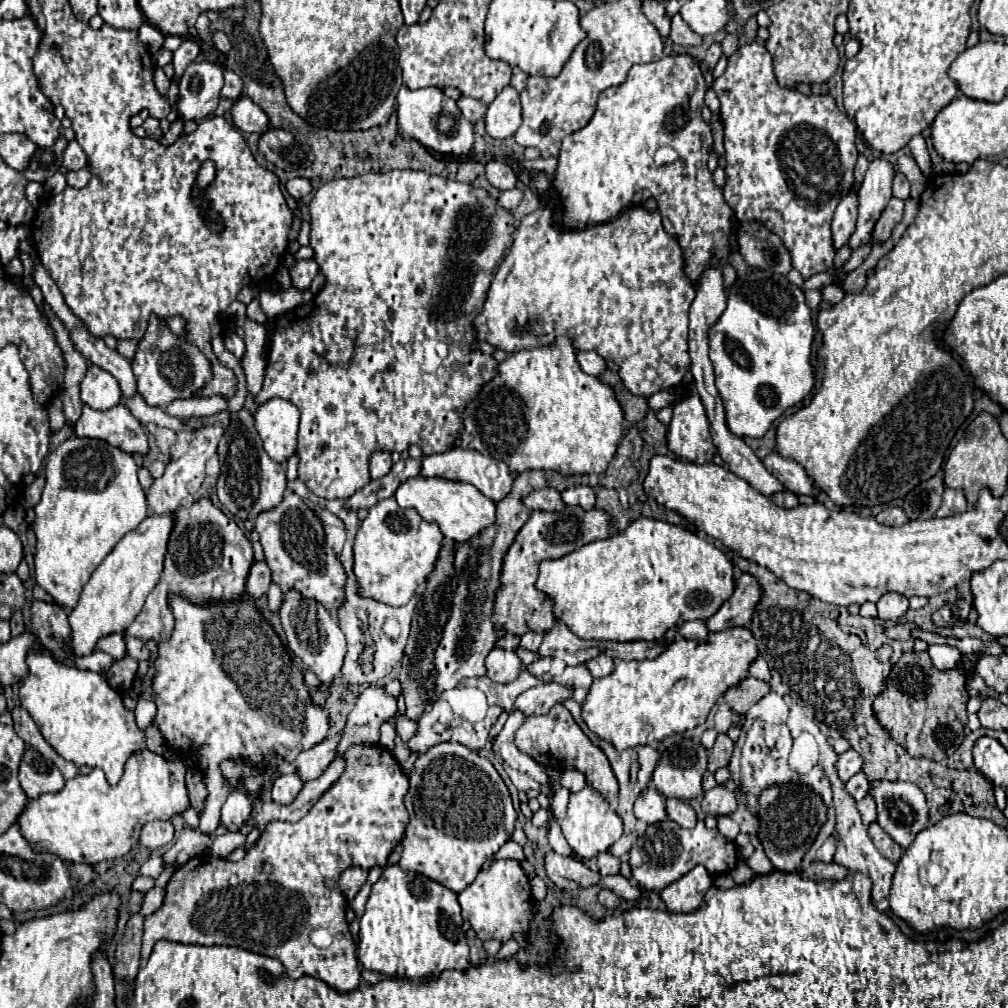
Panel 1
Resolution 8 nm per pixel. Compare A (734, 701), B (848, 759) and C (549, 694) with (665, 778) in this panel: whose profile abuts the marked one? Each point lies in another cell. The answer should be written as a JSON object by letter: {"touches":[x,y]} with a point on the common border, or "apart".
{"A":"apart","B":"apart","C":"apart"}

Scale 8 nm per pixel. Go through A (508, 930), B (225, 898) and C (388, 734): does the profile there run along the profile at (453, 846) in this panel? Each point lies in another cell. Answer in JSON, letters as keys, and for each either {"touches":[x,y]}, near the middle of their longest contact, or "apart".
{"A":{"touches":[471,882]},"B":{"touches":[405,807]},"C":"apart"}

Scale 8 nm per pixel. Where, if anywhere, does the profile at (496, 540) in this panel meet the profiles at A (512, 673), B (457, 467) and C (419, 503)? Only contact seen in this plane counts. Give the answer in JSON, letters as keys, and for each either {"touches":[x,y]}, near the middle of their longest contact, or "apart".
{"A":{"touches":[484,661]},"B":{"touches":[503,498]},"C":{"touches":[482,529]}}

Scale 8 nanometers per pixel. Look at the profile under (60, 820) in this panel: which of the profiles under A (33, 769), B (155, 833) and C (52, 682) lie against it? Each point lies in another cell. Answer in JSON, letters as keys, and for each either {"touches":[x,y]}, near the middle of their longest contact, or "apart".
{"A":{"touches":[49,792]},"B":{"touches":[147,823]},"C":{"touches":[123,770]}}

